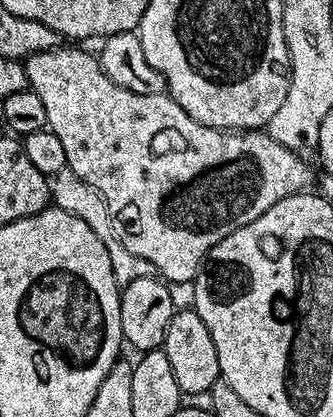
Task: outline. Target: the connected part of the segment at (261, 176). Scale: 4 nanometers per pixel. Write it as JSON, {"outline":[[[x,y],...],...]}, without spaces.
{"outline":[[[58,47],[39,51],[35,55],[26,57],[23,64],[29,80],[29,88],[35,95],[39,95],[39,99],[43,99],[43,107],[47,110],[47,128],[55,135],[59,135],[59,140],[63,142],[63,152],[67,155],[67,168],[75,171],[75,175],[79,175],[83,183],[95,187],[99,195],[103,195],[107,203],[107,211],[113,220],[113,229],[123,243],[123,247],[127,247],[131,255],[139,255],[139,259],[147,259],[147,263],[151,263],[154,270],[166,282],[192,282],[200,273],[201,266],[204,265],[211,247],[215,247],[215,243],[227,239],[231,231],[239,231],[239,227],[247,227],[247,223],[259,219],[263,211],[271,211],[271,207],[279,203],[279,199],[287,199],[296,193],[304,193],[312,186],[309,184],[313,181],[313,169],[305,162],[306,158],[300,153],[293,153],[287,147],[283,147],[283,143],[275,143],[275,139],[271,139],[268,132],[226,131],[203,127],[203,123],[195,123],[195,119],[191,119],[191,115],[187,115],[187,111],[183,111],[183,107],[179,107],[179,103],[175,103],[168,92],[135,95],[127,91],[127,87],[119,87],[119,83],[111,83],[111,79],[107,79],[107,75],[101,70],[100,60],[94,54],[92,57],[91,54],[84,53],[81,49]]]}

